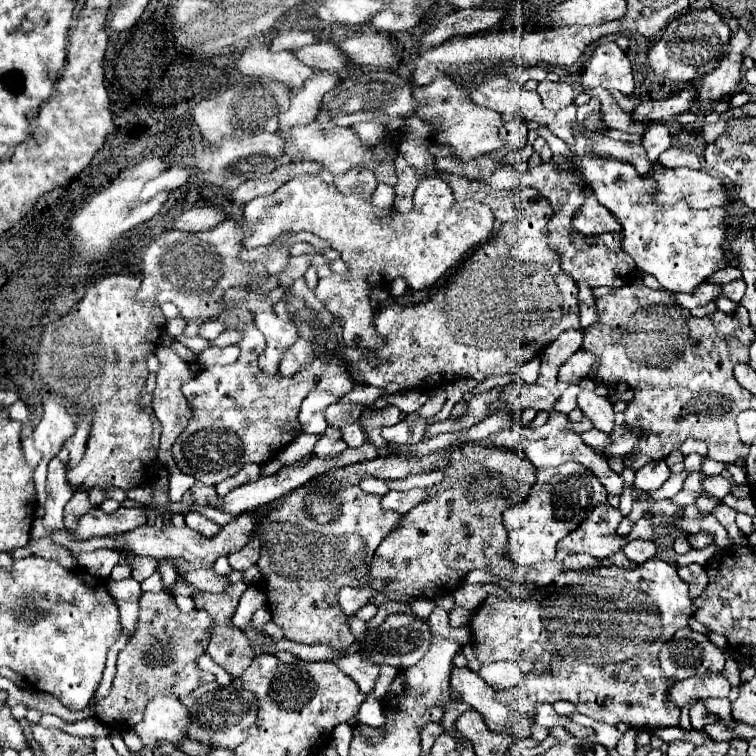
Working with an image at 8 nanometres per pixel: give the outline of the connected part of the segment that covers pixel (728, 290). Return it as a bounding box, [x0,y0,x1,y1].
[722,279,746,303]

